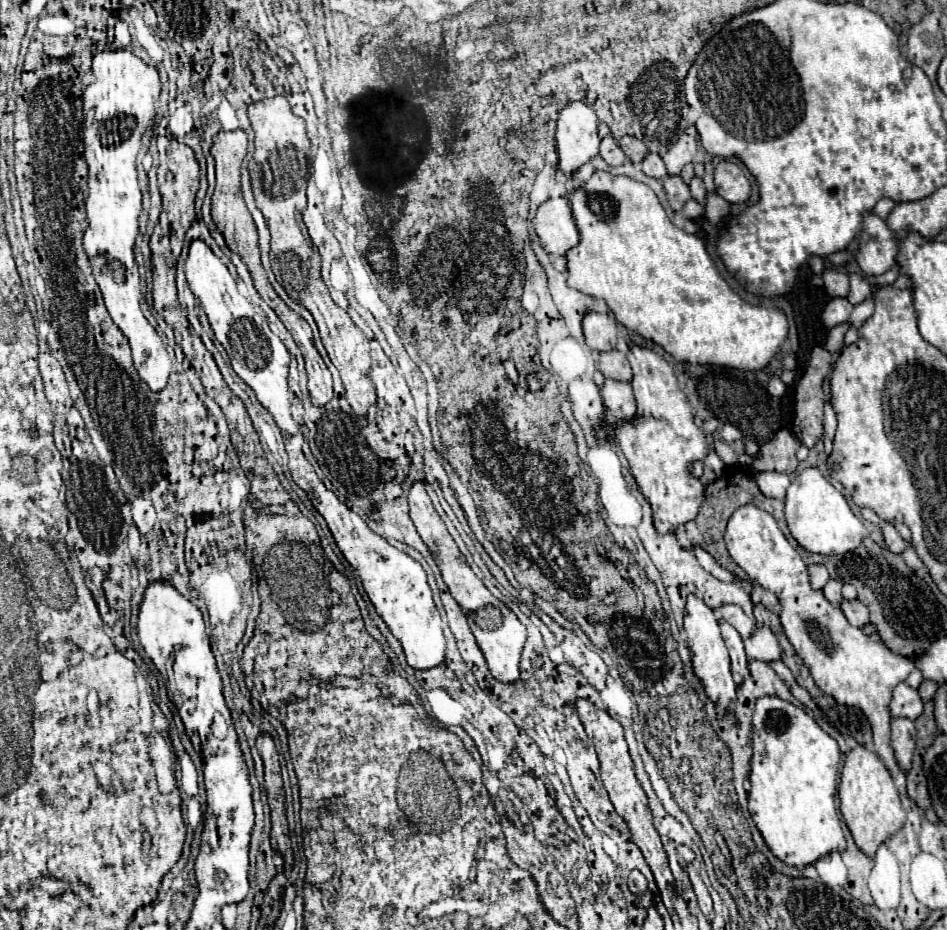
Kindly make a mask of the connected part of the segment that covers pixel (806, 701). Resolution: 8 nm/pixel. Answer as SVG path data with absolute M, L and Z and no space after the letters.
M792 684L792 686L790 686L790 692L792 692L792 696L794 696L796 700L800 700L804 706L808 706L808 708L816 708L816 704L814 704L812 698L810 698L810 694L808 694L804 688L800 688L798 684Z

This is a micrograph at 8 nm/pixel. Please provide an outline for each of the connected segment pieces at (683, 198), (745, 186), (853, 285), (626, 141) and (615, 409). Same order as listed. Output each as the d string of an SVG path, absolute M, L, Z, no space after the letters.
M666 176L664 178L664 190L668 194L668 202L670 202L674 212L680 212L684 208L684 204L690 200L690 190L682 182L680 176Z
M722 160L716 166L714 184L716 184L716 194L722 196L730 204L746 202L750 196L750 182L746 174L742 172L742 168L734 162Z
M852 274L850 276L850 292L846 296L848 302L856 306L856 304L868 300L870 296L872 296L872 288L870 288L868 280L864 276L860 276L860 274Z
M624 136L620 142L620 148L624 150L624 154L634 162L634 164L638 164L638 162L642 162L644 160L644 156L646 156L646 146L638 140L638 138L634 138L634 136Z
M608 378L600 388L600 394L602 394L604 406L614 418L632 418L632 414L636 412L636 402L632 396L630 382Z

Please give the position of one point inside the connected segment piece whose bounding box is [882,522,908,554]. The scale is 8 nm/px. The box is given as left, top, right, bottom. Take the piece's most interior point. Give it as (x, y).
(895, 544)

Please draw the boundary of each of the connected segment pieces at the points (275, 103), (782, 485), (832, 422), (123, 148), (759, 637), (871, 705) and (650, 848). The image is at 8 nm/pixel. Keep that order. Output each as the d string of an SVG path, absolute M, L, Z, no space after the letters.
M274 96L270 100L252 102L248 106L248 116L254 128L254 164L250 164L250 180L256 198L258 210L264 214L266 224L272 234L272 252L270 258L278 260L280 280L290 284L298 292L298 304L304 306L316 320L322 344L338 368L346 398L356 416L366 418L368 408L376 404L374 384L368 376L370 370L370 346L366 336L354 326L350 316L338 308L328 288L320 276L320 256L314 252L312 242L302 234L302 210L306 208L306 180L308 180L308 164L304 150L308 148L306 124L300 116L294 116L284 96Z
M764 472L756 478L760 492L768 498L776 498L776 500L784 500L786 488L790 486L790 476L780 474L780 472Z
M826 406L824 408L824 446L826 446L826 454L832 452L834 432L836 432L836 412L834 412L832 406Z
M128 50L102 52L92 62L94 82L86 86L84 102L84 160L88 164L88 198L84 250L88 254L94 280L98 282L108 314L114 324L128 338L138 376L150 386L152 392L160 392L170 376L168 352L148 324L140 310L140 278L134 262L134 238L138 234L138 216L142 208L142 194L136 176L136 154L140 150L140 138L154 120L154 104L160 94L158 70L144 64Z
M756 626L752 636L744 640L744 648L750 660L774 662L782 658L782 648L778 644L778 638L768 626Z
M754 504L740 506L728 520L726 546L732 560L760 586L774 592L782 602L782 626L796 654L810 668L818 688L834 696L836 702L854 706L864 712L874 734L874 752L884 760L890 774L896 778L902 770L890 746L890 700L896 684L904 682L914 670L914 662L906 656L890 652L884 644L866 636L860 628L848 624L844 612L832 606L820 590L812 590L808 568L800 554L784 538L776 520Z
M576 700L576 712L578 712L578 718L580 718L588 738L594 742L594 748L596 748L596 754L598 754L598 760L600 760L602 782L604 782L604 788L606 788L606 792L610 796L612 806L616 808L618 816L622 816L626 820L634 842L642 850L646 862L652 866L652 872L668 870L666 852L662 848L660 836L658 836L658 832L656 832L656 828L652 824L652 814L648 810L648 798L646 798L640 782L634 776L634 764L632 764L630 754L628 754L628 746L626 746L626 740L624 740L622 726L614 718L610 718L608 712L598 710L588 700Z

